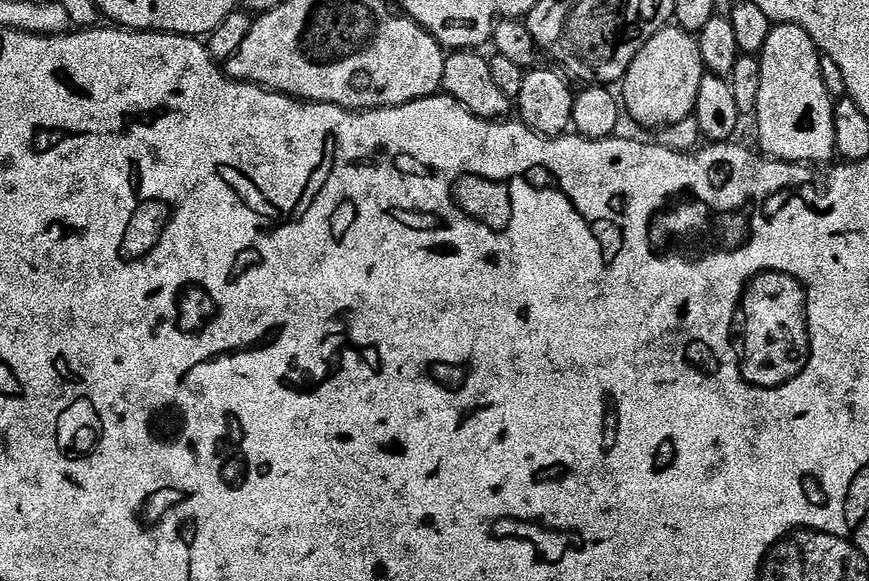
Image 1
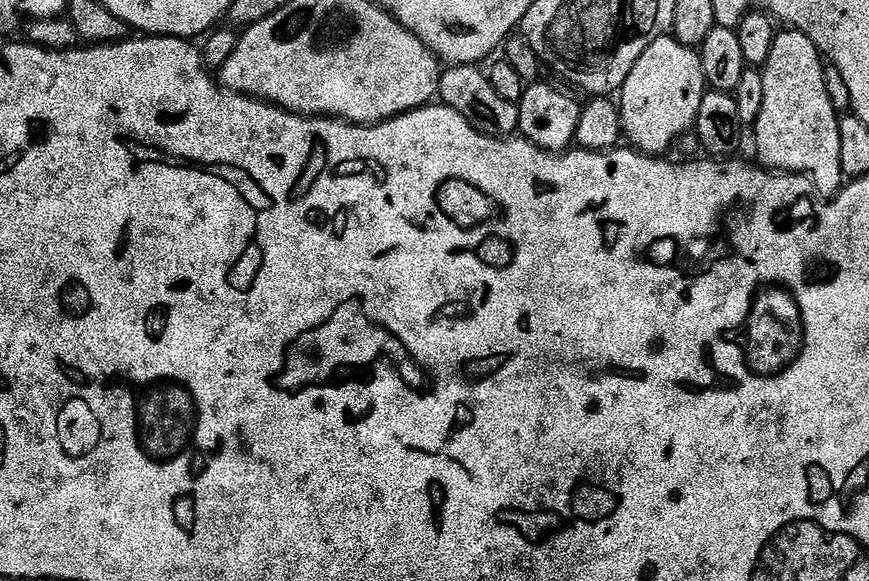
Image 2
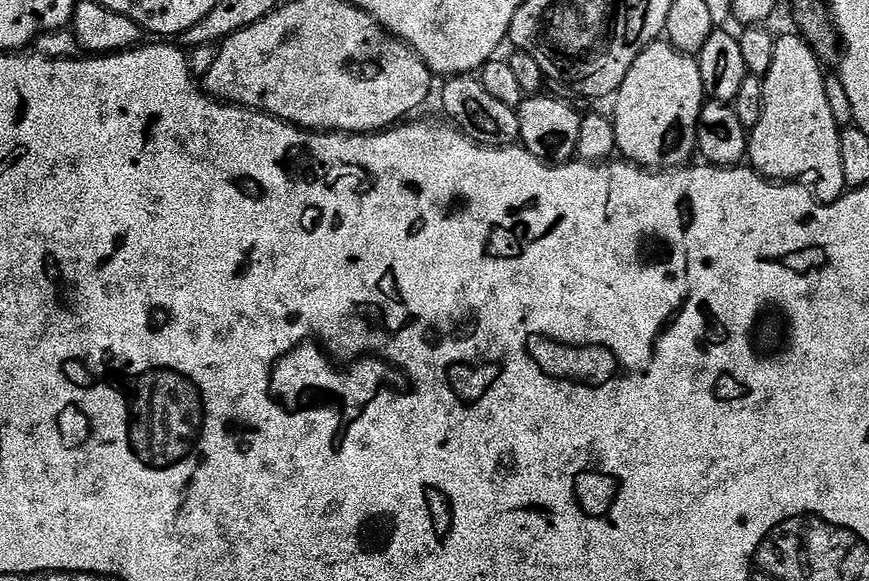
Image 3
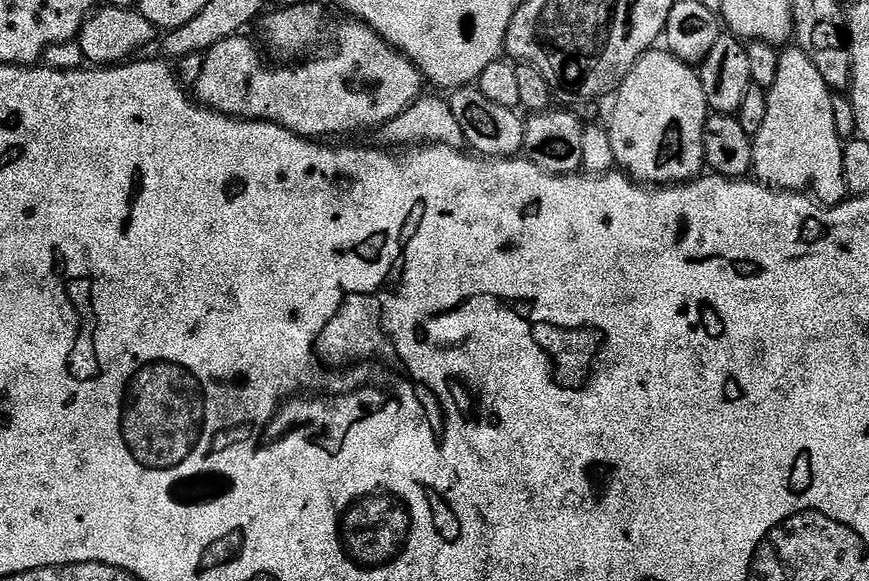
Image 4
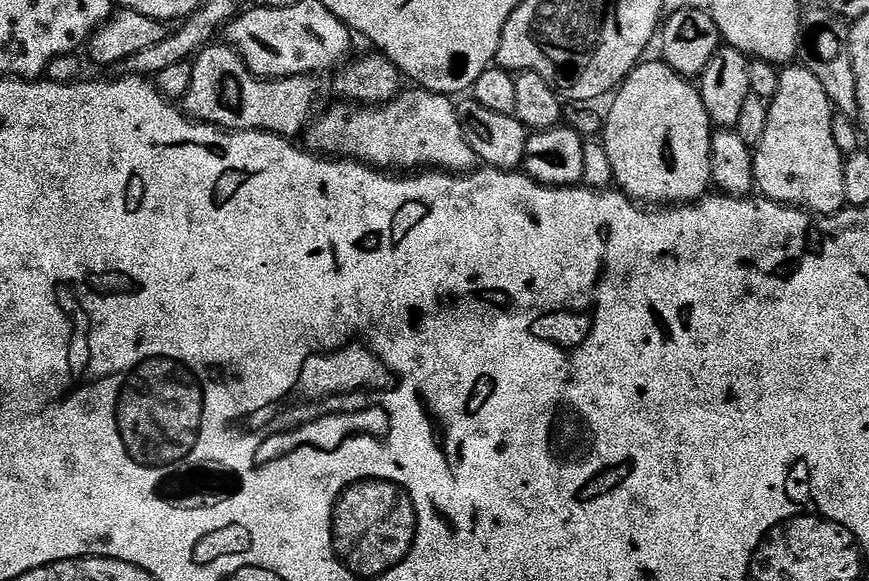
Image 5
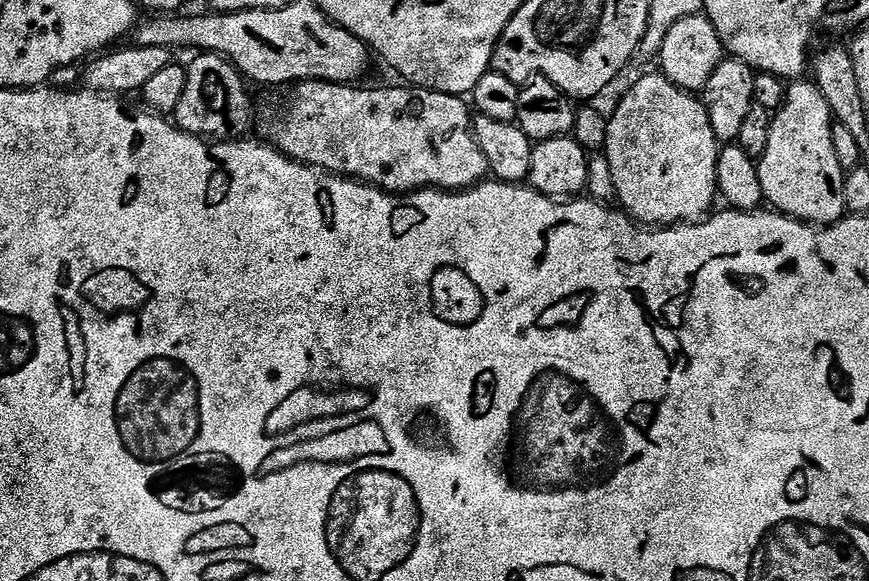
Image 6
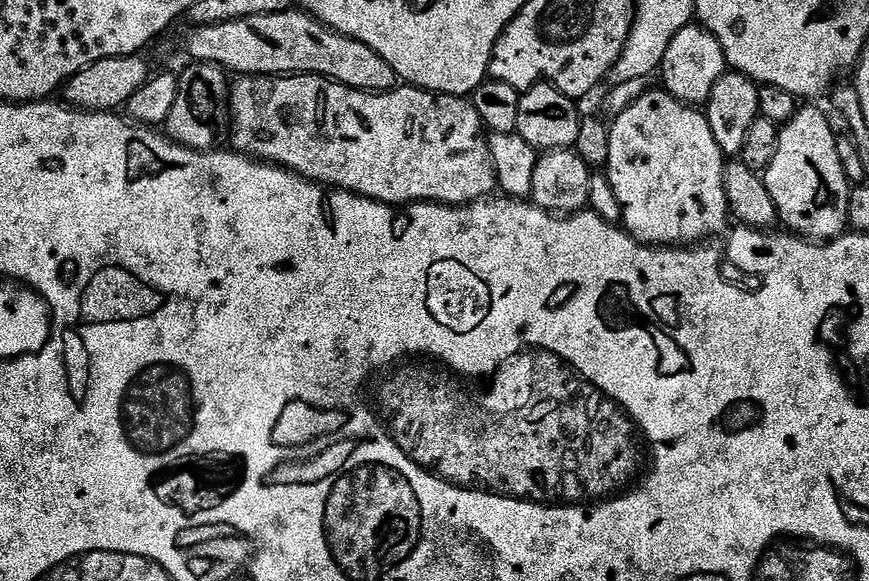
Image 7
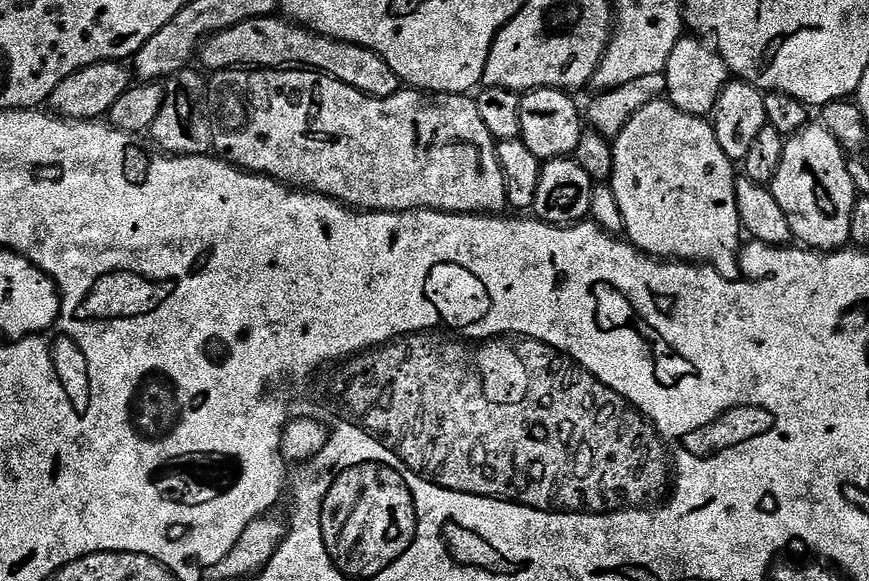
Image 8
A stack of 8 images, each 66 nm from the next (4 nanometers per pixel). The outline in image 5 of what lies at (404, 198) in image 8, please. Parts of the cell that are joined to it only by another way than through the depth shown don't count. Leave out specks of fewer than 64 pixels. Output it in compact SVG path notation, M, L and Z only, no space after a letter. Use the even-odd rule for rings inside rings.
M401 91L396 99L383 106L339 102L329 112L321 111L306 129L307 147L325 158L354 160L396 174L432 169L453 174L473 171L478 161L474 150L470 150L470 142L466 142L462 134L460 113L453 97L437 92L411 91Z

